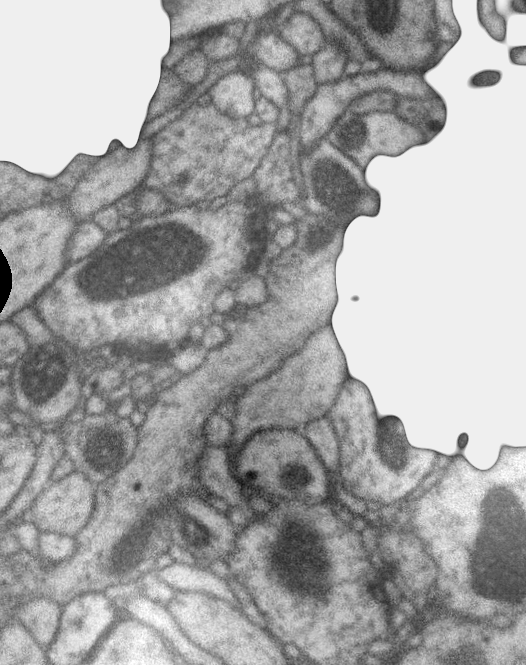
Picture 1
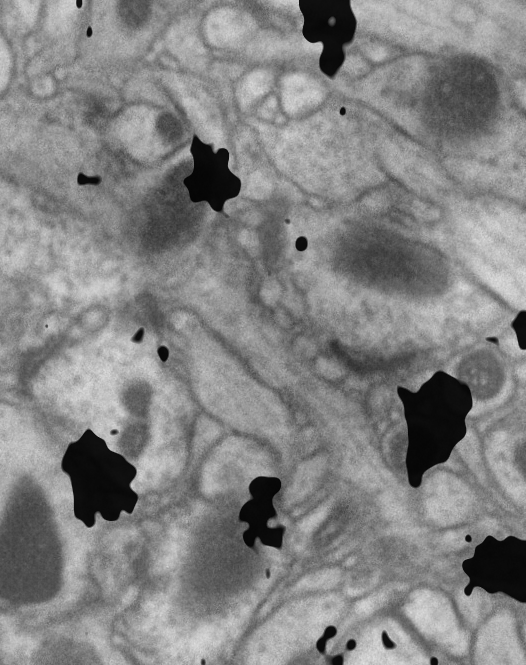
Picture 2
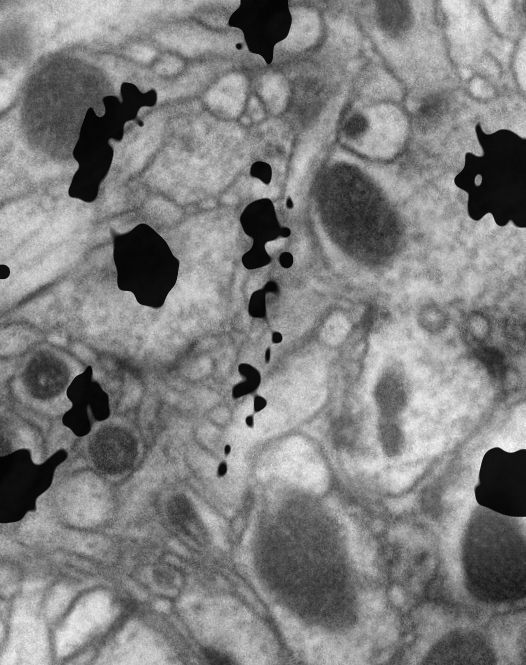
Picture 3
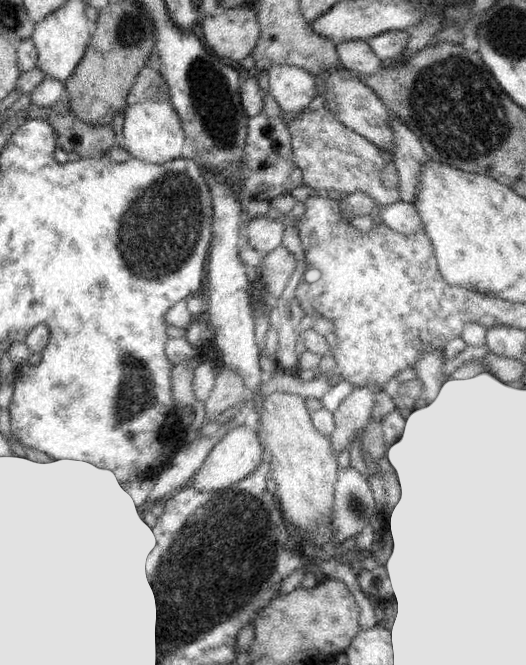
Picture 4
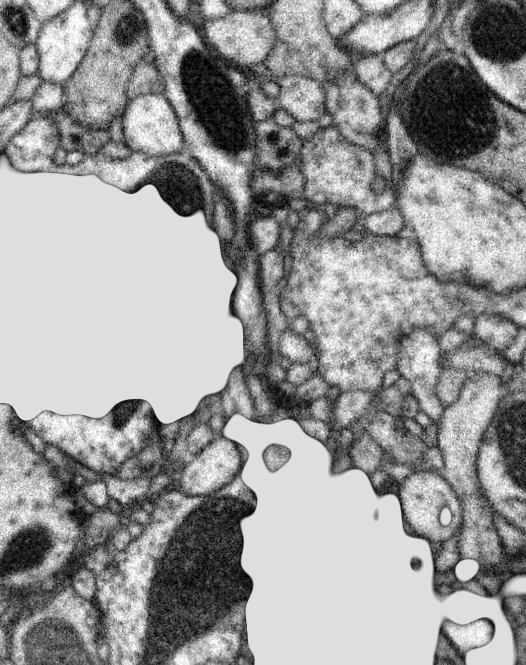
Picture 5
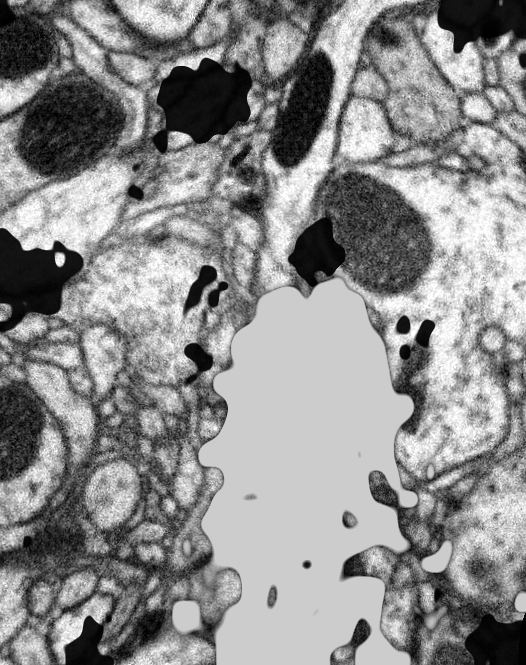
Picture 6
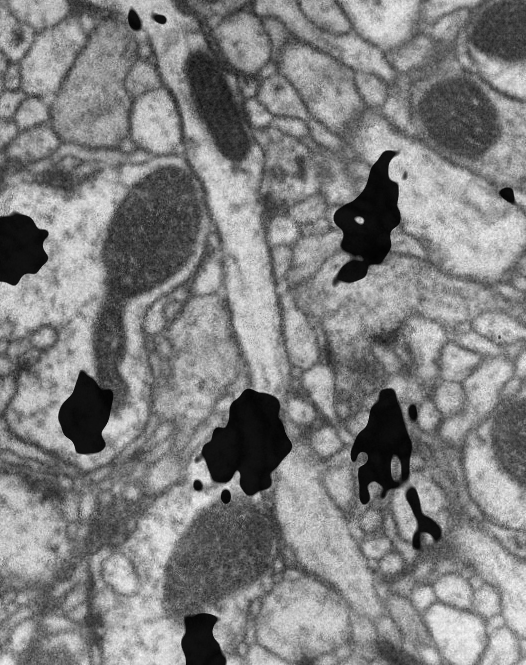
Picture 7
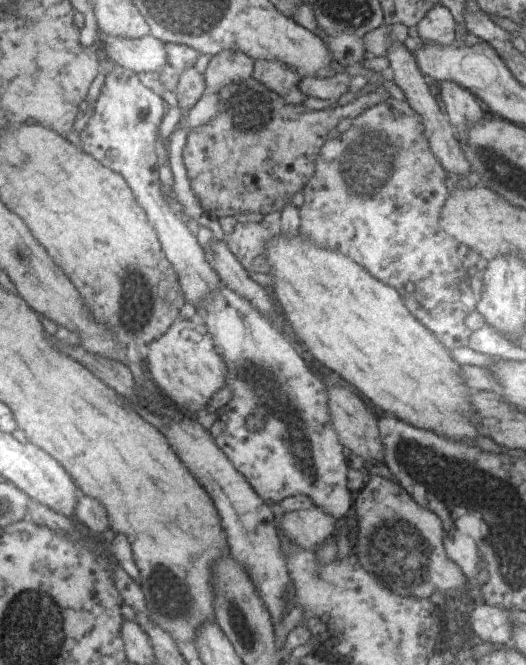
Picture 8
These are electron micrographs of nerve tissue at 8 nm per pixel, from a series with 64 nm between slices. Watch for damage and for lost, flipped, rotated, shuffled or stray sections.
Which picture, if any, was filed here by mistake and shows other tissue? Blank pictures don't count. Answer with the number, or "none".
8

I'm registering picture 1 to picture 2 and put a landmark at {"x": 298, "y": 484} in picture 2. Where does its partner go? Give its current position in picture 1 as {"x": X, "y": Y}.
{"x": 221, "y": 474}

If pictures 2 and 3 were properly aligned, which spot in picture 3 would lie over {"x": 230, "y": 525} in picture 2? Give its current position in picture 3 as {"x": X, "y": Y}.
{"x": 295, "y": 525}

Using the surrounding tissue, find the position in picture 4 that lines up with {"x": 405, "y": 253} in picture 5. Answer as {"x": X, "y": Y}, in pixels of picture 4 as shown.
{"x": 419, "y": 253}

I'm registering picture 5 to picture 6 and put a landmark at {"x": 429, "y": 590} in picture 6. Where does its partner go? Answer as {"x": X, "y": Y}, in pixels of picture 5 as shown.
{"x": 81, "y": 575}

